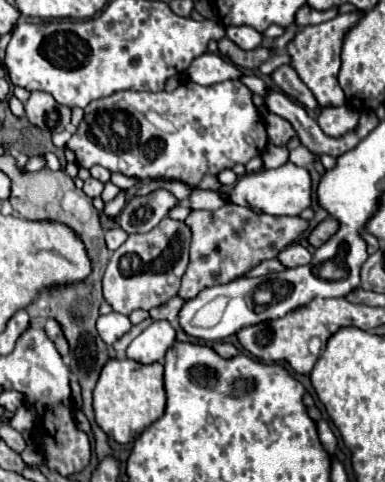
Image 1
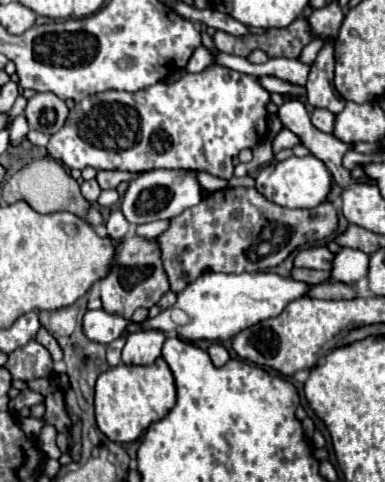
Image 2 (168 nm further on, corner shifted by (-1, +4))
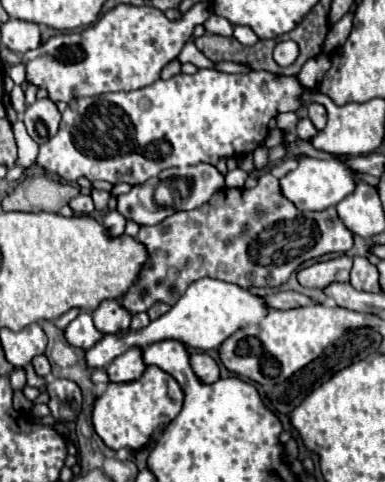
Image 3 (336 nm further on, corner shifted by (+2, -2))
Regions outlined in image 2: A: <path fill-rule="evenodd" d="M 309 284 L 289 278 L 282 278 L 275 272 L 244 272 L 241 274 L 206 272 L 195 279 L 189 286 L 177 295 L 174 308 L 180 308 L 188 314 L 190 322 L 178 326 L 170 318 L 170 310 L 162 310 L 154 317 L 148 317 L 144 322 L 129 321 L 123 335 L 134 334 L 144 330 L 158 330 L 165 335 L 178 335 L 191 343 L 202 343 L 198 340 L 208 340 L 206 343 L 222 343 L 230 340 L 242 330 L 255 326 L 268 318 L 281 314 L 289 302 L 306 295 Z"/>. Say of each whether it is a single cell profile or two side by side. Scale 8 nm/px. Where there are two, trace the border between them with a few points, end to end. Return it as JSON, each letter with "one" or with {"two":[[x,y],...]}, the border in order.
{"A":"one"}

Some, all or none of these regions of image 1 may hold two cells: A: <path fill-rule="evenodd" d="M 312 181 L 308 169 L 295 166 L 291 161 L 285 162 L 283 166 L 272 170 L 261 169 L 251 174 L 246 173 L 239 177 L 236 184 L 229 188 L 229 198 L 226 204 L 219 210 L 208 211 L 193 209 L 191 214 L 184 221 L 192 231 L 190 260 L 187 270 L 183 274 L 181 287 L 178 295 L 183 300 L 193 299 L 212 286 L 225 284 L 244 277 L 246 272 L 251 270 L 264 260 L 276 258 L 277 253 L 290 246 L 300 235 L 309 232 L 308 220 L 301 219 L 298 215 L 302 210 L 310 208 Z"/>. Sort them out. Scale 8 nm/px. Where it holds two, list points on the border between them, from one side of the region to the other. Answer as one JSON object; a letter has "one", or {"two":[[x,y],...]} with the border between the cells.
{"A":{"two":[[227,201],[242,205],[257,213],[297,215]]}}

